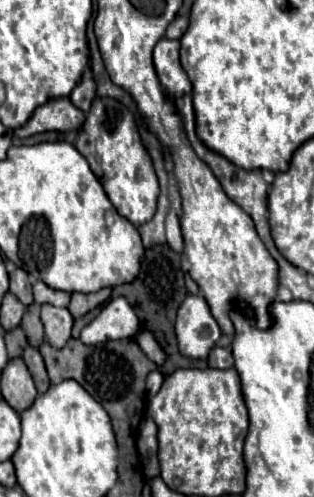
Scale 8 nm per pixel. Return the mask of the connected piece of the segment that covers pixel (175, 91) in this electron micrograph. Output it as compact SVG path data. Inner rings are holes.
M160 39L154 47L154 65L156 65L156 73L160 77L162 87L166 89L166 93L170 97L180 97L184 93L192 91L190 79L186 75L186 71L180 65L180 41L172 41L172 39Z

